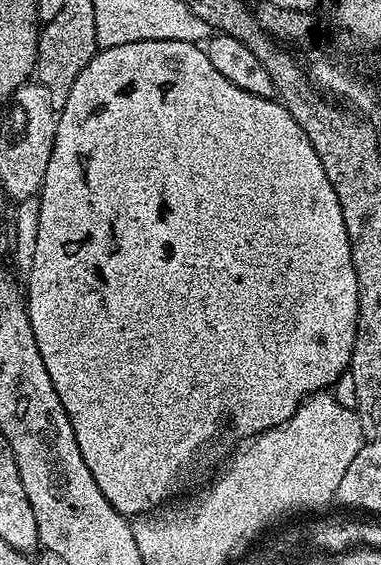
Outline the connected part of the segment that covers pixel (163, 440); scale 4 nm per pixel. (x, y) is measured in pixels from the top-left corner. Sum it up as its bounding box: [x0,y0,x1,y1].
[26,40,360,516]

